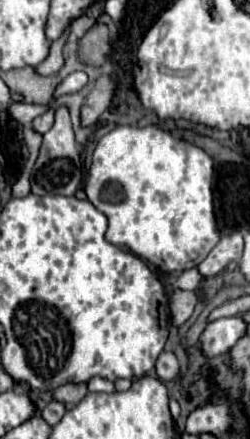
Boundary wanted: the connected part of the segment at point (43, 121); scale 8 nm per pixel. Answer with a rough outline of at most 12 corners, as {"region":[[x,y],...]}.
{"region":[[54,110],[32,120],[32,130],[38,134],[50,130]]}

